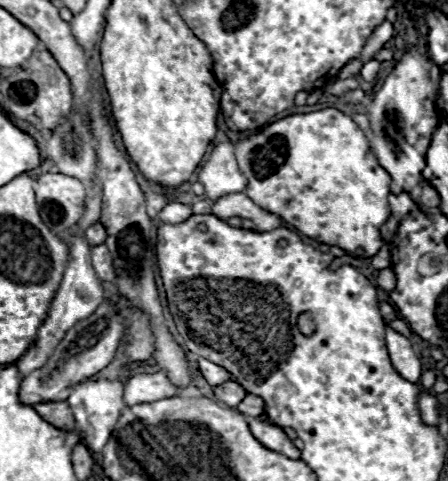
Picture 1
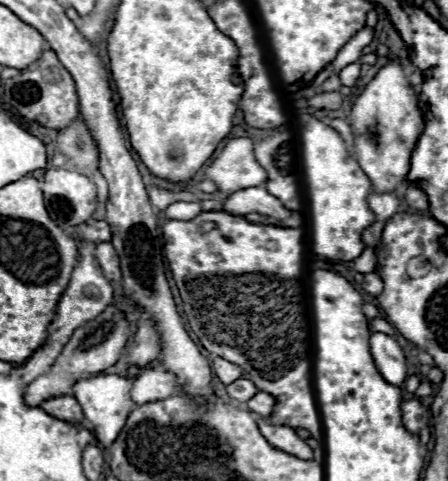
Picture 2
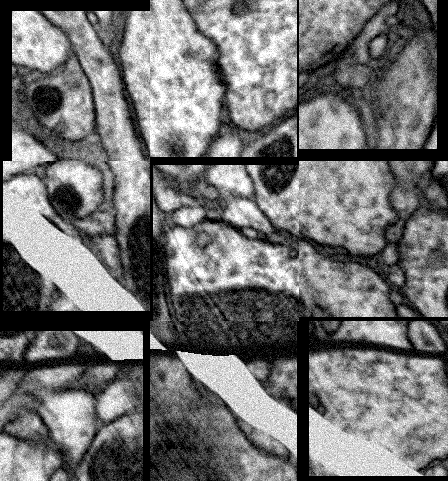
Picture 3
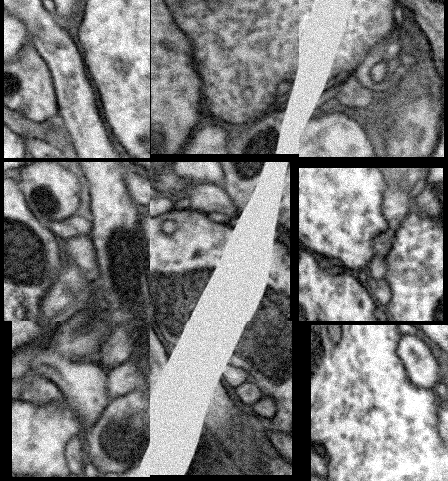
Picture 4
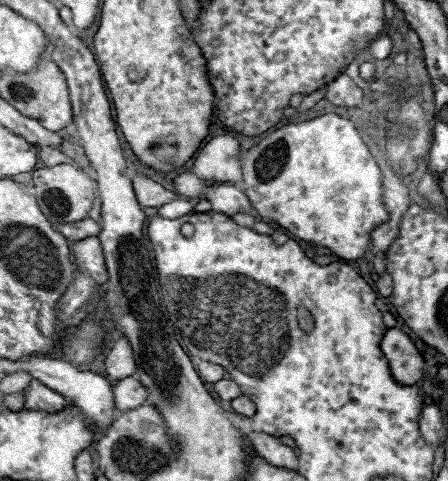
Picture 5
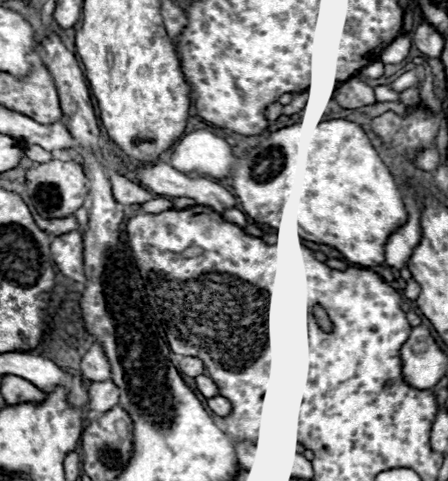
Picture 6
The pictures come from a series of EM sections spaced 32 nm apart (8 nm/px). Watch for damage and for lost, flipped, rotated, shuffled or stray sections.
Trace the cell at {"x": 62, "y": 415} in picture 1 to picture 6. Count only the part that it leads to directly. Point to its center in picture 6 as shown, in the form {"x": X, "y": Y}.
{"x": 14, "y": 390}

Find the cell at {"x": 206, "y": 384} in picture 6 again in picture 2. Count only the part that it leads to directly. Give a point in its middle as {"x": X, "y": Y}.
{"x": 242, "y": 390}

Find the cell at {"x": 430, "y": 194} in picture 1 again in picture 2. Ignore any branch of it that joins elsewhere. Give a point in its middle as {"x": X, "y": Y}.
{"x": 415, "y": 198}

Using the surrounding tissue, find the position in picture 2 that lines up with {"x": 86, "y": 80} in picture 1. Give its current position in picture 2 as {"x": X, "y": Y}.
{"x": 93, "y": 79}

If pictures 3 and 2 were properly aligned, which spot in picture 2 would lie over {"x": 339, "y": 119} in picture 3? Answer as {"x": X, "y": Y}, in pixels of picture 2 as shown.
{"x": 315, "y": 137}

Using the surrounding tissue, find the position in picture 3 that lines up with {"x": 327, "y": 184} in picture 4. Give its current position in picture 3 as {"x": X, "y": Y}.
{"x": 330, "y": 178}

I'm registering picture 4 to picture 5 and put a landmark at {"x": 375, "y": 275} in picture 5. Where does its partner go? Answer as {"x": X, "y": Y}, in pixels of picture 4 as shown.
{"x": 373, "y": 283}

